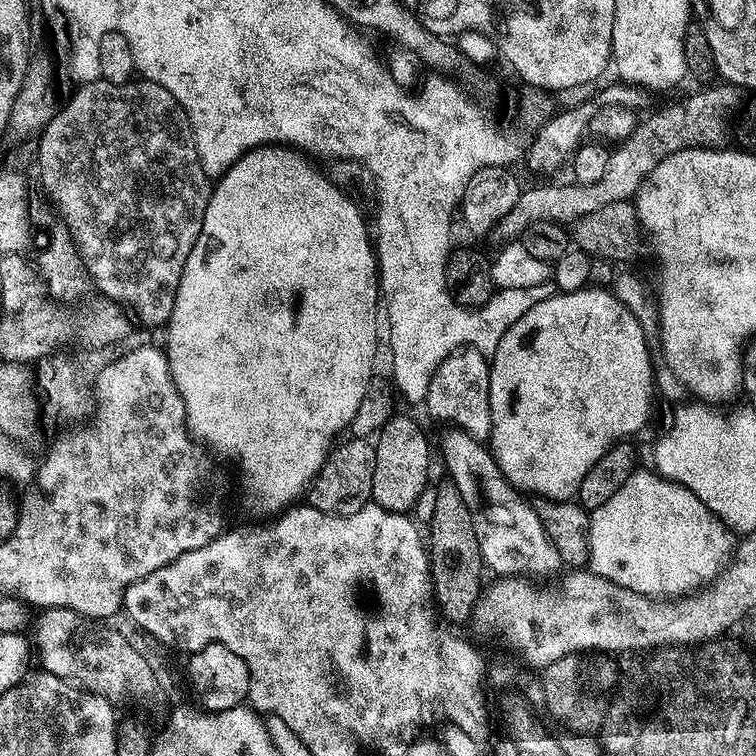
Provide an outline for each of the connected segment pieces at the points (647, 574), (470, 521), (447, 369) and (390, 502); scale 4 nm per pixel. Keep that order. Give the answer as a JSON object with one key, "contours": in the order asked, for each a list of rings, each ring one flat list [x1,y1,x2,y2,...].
{"contours":[[[653,471,633,472,632,477,621,488,614,490,612,497,602,502,602,506,591,509,589,525,591,563,596,563,595,567,601,573,625,585,643,586,645,589,660,588,663,584,672,588,675,584,694,584,698,580,709,581,733,555,733,533,722,526,720,517,687,484,665,478,659,471]],[[446,482,437,490,432,500,432,525,428,532,426,528,426,536,430,541,430,560,438,592,440,590,453,616,467,621,482,591,480,579,486,573,486,565,478,546,478,534,471,510,455,483]],[[465,346,447,356,442,366,438,366,432,375,426,397,429,410,444,420,452,420,448,422,473,434,487,433,492,427,489,363,489,357,485,353,471,346]],[[393,415,375,437,376,465,372,500,392,512,407,513,428,484,428,436,412,416]]]}

